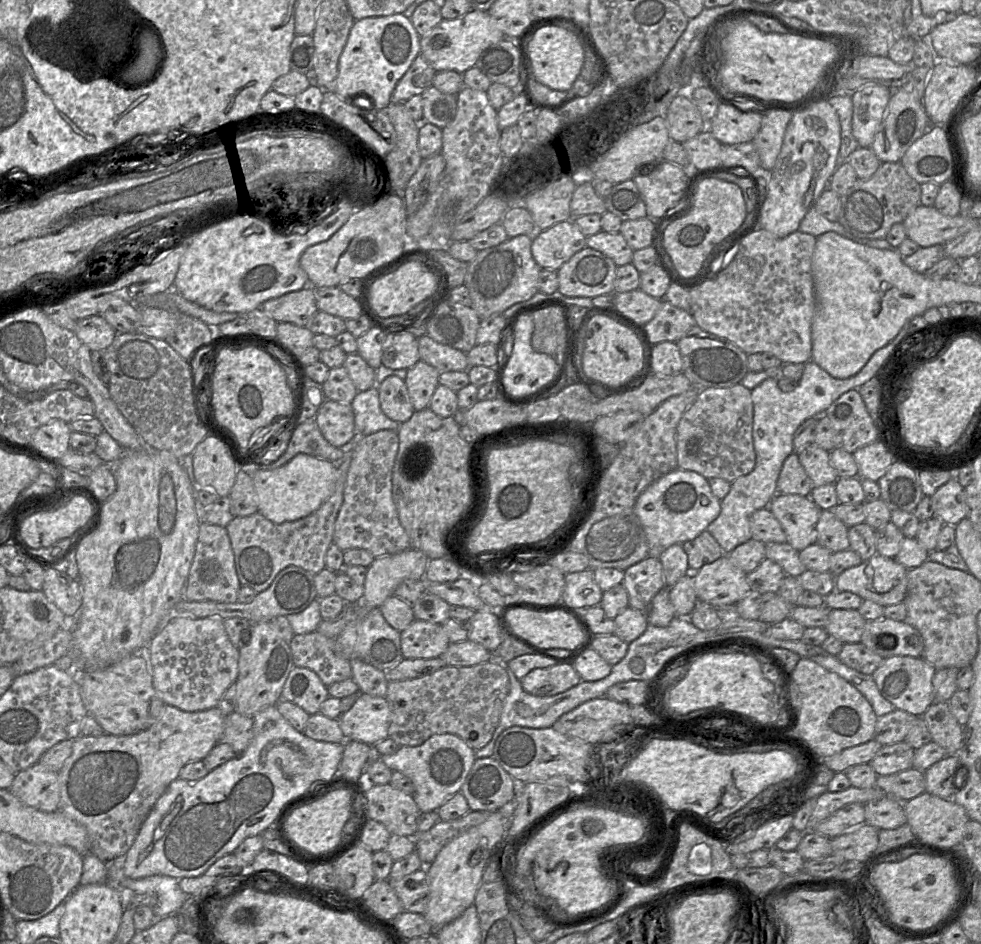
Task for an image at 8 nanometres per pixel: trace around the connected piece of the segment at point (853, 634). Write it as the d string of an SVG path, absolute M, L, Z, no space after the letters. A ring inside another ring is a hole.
M832 609L824 628L844 644L860 643L867 622L856 609Z

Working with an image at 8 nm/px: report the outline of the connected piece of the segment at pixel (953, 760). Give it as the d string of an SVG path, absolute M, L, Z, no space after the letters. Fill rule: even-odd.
M946 755L929 767L925 774L926 792L934 796L949 799L955 794L955 770L960 766L957 755Z

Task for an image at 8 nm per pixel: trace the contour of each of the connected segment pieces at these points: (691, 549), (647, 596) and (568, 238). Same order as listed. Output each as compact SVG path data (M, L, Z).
M707 530L695 539L684 542L682 548L687 554L691 572L698 571L704 565L710 564L724 555L716 539Z
M650 554L642 561L627 568L624 571L622 584L628 593L629 607L646 613L654 596L665 588L663 568L658 556Z
M574 219L558 222L545 230L536 231L532 236L532 256L542 269L558 271L576 252L587 246L587 236L581 232Z

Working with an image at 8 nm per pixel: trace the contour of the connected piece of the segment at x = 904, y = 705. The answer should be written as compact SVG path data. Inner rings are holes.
M892 656L884 659L872 676L883 697L896 709L922 717L934 703L933 677L936 671L922 657Z

